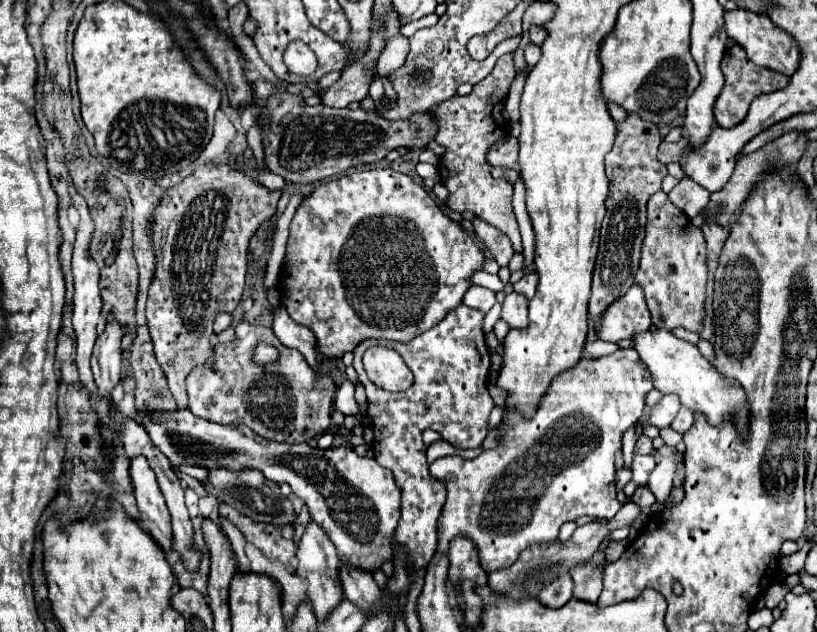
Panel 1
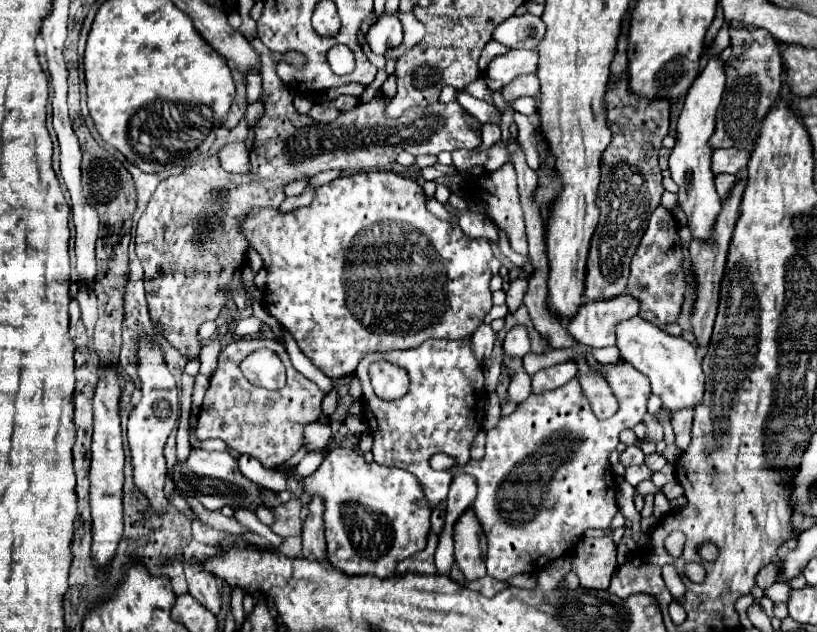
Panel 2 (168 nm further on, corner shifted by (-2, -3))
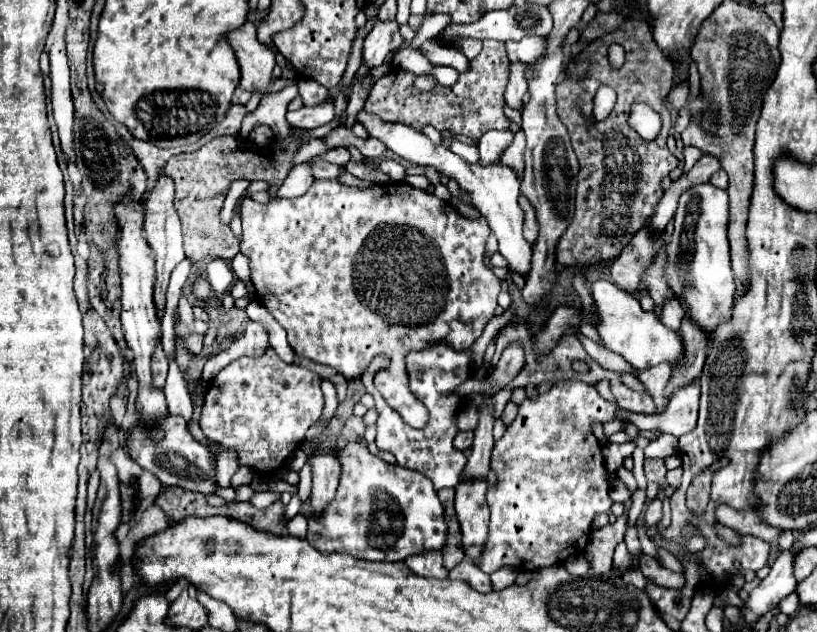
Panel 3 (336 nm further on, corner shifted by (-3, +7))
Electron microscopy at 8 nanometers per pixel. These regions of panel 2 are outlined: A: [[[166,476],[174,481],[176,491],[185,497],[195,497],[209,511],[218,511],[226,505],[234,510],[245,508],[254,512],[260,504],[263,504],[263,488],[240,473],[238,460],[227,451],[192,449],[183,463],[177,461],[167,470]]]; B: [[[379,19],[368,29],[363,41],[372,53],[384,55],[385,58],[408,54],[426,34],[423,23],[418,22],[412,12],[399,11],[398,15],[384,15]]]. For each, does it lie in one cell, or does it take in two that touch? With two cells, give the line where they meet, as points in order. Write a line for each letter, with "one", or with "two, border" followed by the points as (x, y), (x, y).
A: one
B: two, border (398, 15), (397, 17), (402, 28), (401, 42), (397, 47), (390, 48), (385, 55)

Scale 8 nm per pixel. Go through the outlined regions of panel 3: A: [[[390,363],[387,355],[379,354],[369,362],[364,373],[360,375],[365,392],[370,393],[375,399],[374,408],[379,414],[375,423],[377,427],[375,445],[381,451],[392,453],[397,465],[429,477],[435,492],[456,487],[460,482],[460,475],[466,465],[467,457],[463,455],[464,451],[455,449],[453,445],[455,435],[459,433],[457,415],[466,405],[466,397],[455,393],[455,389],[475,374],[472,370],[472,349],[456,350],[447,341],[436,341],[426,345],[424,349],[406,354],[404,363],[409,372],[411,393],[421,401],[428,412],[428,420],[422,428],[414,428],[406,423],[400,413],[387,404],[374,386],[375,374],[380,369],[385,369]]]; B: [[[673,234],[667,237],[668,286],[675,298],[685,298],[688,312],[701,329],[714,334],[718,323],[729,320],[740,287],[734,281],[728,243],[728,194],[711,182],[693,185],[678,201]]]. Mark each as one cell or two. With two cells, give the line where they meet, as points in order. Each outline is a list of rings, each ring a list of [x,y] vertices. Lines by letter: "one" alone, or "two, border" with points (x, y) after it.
A: one
B: one

